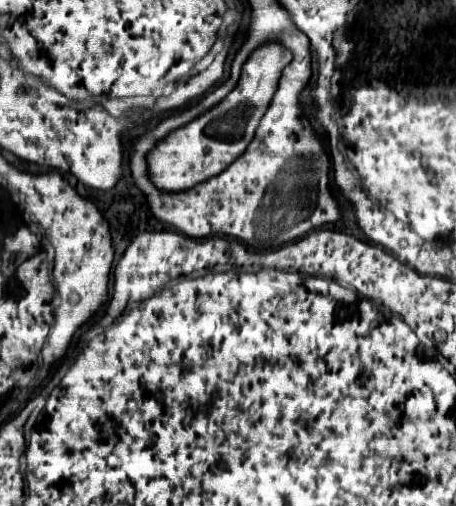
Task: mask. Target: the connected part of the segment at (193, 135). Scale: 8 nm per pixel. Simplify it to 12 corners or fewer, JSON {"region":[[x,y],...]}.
{"region":[[260,47],[238,87],[148,153],[152,181],[184,191],[254,137],[290,61]]}

